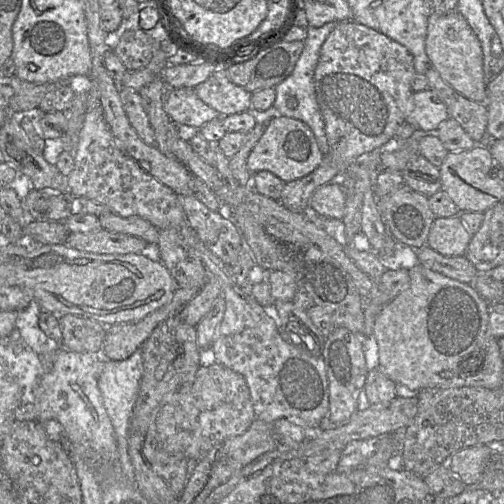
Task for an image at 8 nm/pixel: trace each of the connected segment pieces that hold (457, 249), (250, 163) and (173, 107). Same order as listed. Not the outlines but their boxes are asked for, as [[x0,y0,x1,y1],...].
[[426,215,471,257],[246,115,323,183],[165,88,222,129]]

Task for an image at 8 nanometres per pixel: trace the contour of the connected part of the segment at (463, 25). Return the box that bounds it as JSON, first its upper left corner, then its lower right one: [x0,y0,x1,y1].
[425,10,487,103]

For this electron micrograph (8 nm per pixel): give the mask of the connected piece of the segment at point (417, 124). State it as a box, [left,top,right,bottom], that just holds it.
[406,89,448,133]

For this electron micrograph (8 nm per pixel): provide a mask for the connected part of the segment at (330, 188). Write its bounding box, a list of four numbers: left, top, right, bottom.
[309,182,346,220]

